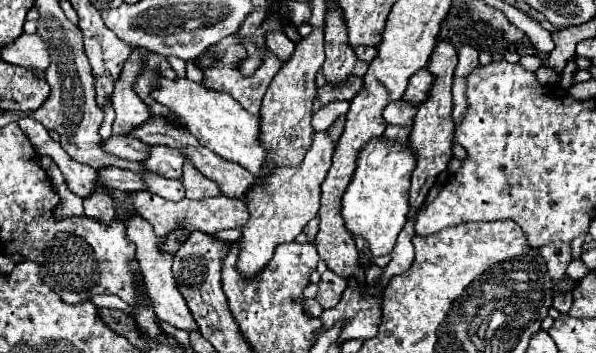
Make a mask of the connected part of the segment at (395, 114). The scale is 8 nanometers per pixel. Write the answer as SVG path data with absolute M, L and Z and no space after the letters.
M396 100L392 104L386 106L384 110L384 118L388 124L402 124L402 126L412 126L416 116L416 108L406 104L404 100Z

